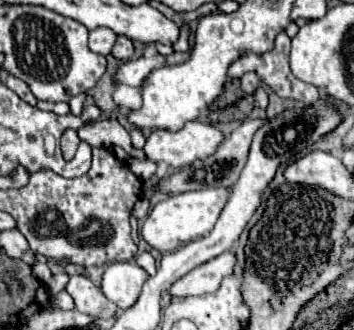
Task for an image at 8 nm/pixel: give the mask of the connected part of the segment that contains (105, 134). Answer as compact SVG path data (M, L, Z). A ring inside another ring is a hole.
M104 118L104 120L98 120L98 122L92 122L92 124L86 124L78 130L78 136L82 140L86 140L90 146L120 146L126 150L126 154L130 158L136 158L136 160L146 160L144 152L134 148L132 146L132 140L130 140L130 134L124 130L124 126L120 126L118 120L114 118Z

